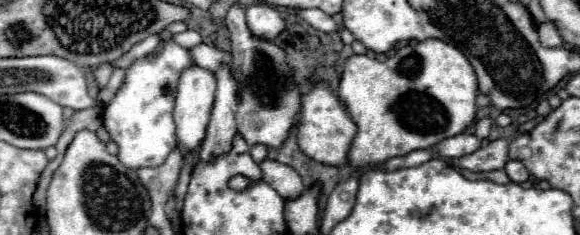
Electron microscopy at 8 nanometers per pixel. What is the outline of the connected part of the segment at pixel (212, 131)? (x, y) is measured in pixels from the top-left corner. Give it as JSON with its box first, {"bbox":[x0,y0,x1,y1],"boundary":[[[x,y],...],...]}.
{"bbox":[200,65,238,161],"boundary":[[[220,65],[216,71],[218,89],[216,89],[216,101],[212,109],[212,117],[206,129],[206,139],[202,143],[200,159],[210,161],[232,147],[232,139],[236,135],[236,107],[238,107],[238,83],[230,71],[230,65]]]}

